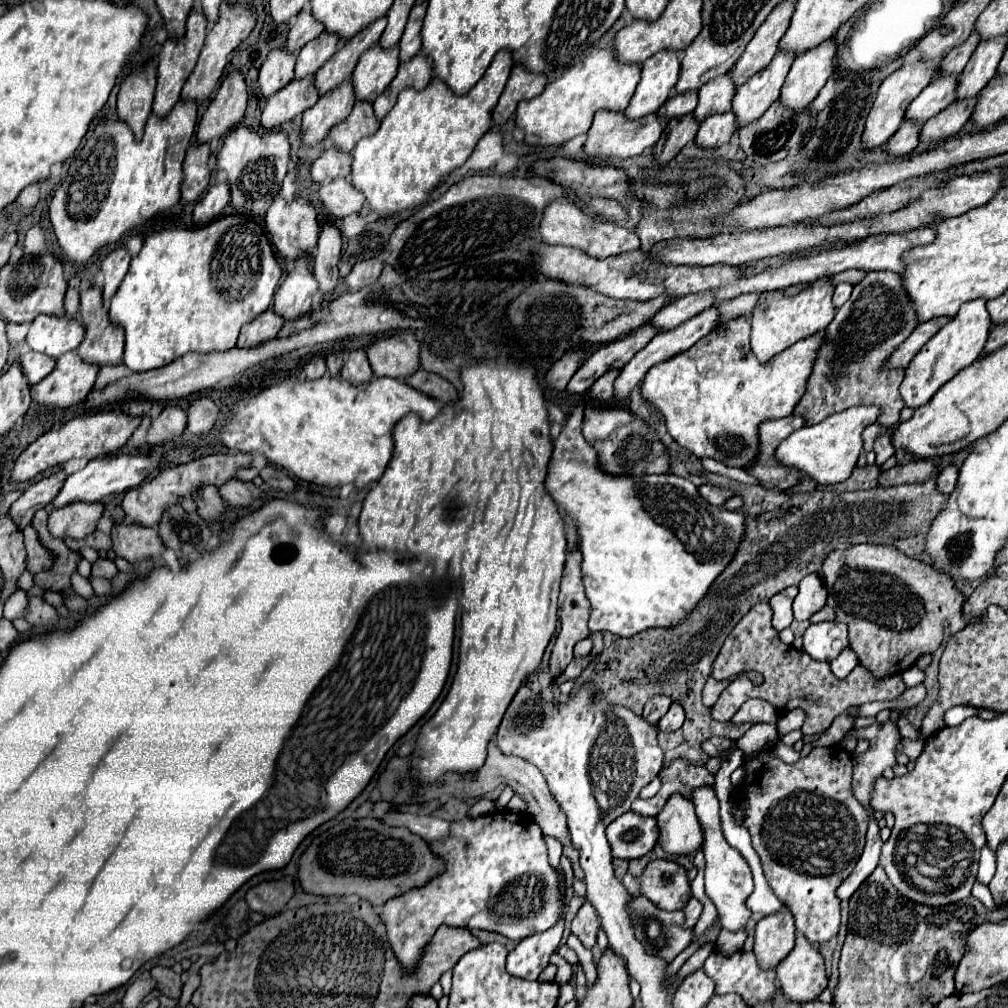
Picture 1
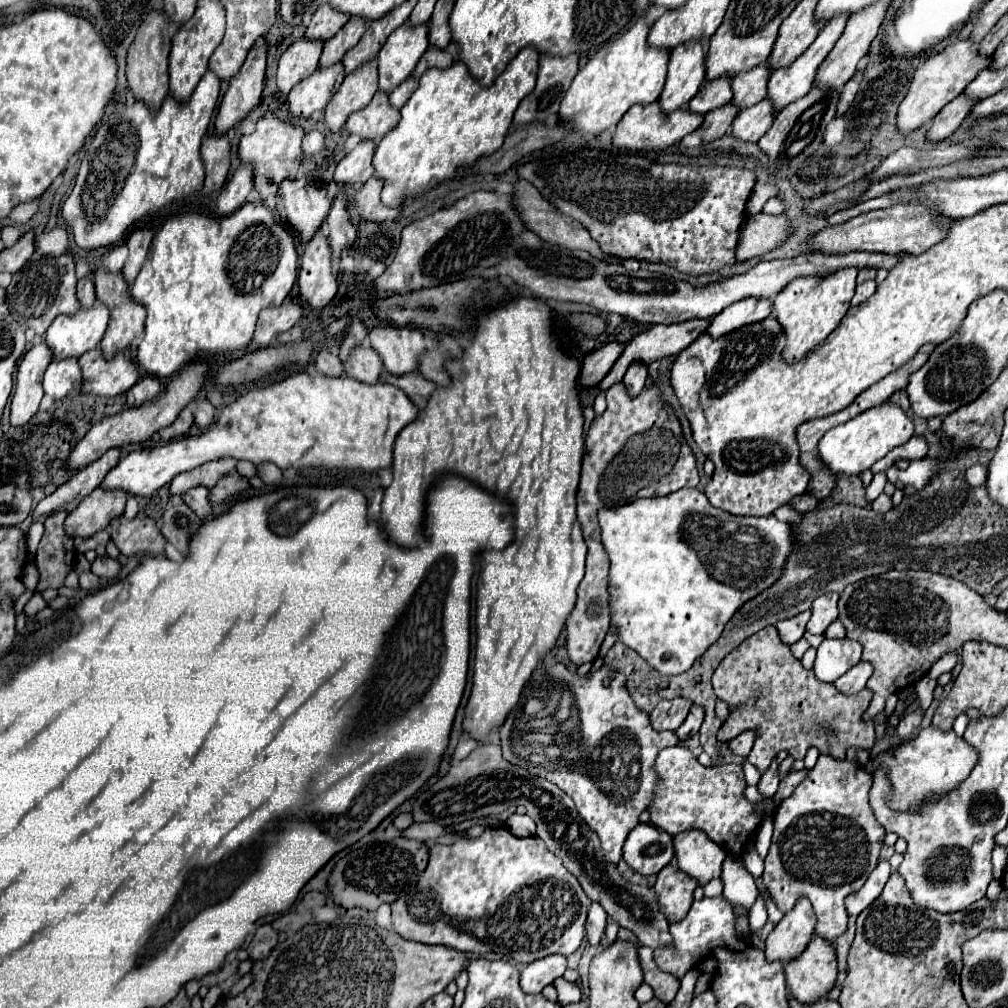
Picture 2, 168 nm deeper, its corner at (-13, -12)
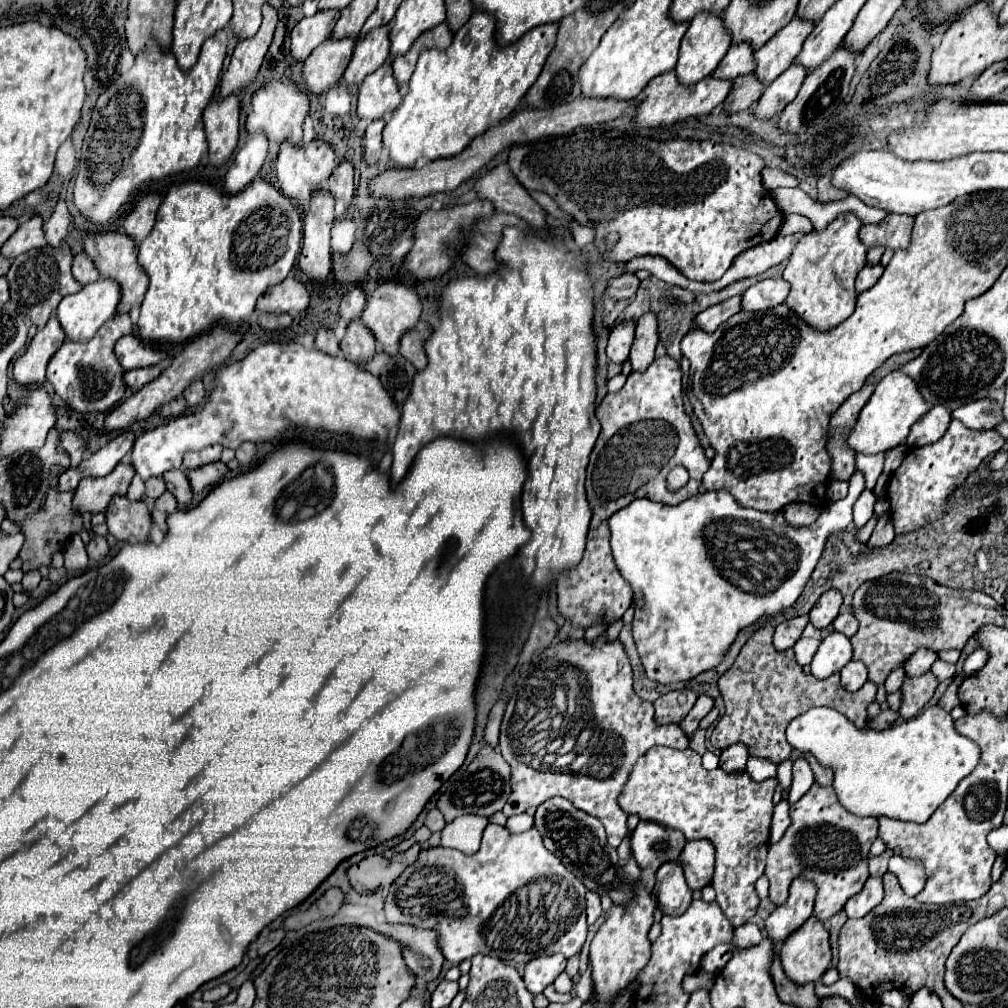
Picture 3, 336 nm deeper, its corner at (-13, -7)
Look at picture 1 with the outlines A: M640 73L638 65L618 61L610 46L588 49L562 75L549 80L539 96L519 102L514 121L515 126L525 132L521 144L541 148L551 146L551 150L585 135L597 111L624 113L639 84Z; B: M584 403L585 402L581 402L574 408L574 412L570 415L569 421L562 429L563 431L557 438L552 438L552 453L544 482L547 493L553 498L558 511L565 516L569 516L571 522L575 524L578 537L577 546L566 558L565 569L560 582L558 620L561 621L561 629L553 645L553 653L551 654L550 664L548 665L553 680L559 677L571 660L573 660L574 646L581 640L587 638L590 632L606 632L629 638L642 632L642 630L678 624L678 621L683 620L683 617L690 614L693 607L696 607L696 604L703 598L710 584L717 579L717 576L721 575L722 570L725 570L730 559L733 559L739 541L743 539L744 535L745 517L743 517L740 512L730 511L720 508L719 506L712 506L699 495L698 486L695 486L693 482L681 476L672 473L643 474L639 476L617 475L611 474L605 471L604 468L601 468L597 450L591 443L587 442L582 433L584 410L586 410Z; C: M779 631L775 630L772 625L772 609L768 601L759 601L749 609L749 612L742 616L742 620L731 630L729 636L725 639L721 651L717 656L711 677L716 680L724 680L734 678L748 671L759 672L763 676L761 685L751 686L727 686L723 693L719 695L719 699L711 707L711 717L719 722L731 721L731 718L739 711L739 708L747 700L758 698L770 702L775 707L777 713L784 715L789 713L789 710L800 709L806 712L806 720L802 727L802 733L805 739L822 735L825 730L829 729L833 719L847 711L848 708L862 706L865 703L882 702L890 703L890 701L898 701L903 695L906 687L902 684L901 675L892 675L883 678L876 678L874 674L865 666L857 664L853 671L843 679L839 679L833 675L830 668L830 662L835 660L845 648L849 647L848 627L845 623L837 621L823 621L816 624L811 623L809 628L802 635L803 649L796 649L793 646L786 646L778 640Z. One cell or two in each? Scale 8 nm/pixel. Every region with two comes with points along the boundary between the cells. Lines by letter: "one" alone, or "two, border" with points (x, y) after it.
A: one
B: two, border (577, 546), (581, 557), (579, 565), (581, 583), (589, 605), (587, 627), (590, 631)
C: two, border (802, 650), (814, 659), (829, 663)

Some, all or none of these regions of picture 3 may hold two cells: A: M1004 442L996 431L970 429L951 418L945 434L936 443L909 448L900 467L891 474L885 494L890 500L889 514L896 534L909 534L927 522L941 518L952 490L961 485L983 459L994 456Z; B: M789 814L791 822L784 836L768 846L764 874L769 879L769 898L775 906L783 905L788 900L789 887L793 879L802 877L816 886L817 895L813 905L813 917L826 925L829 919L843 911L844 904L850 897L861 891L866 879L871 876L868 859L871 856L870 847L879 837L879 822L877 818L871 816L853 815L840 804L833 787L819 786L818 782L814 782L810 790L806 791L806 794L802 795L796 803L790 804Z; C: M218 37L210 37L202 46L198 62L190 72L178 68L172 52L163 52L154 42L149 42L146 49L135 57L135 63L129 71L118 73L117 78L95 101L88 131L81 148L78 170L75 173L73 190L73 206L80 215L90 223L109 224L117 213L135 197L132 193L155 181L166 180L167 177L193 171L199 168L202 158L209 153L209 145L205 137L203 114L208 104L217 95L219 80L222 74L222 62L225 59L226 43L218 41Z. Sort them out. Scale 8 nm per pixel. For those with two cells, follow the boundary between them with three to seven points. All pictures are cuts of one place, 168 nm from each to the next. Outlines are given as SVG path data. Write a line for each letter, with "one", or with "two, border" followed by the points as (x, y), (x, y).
A: one
B: one
C: one

